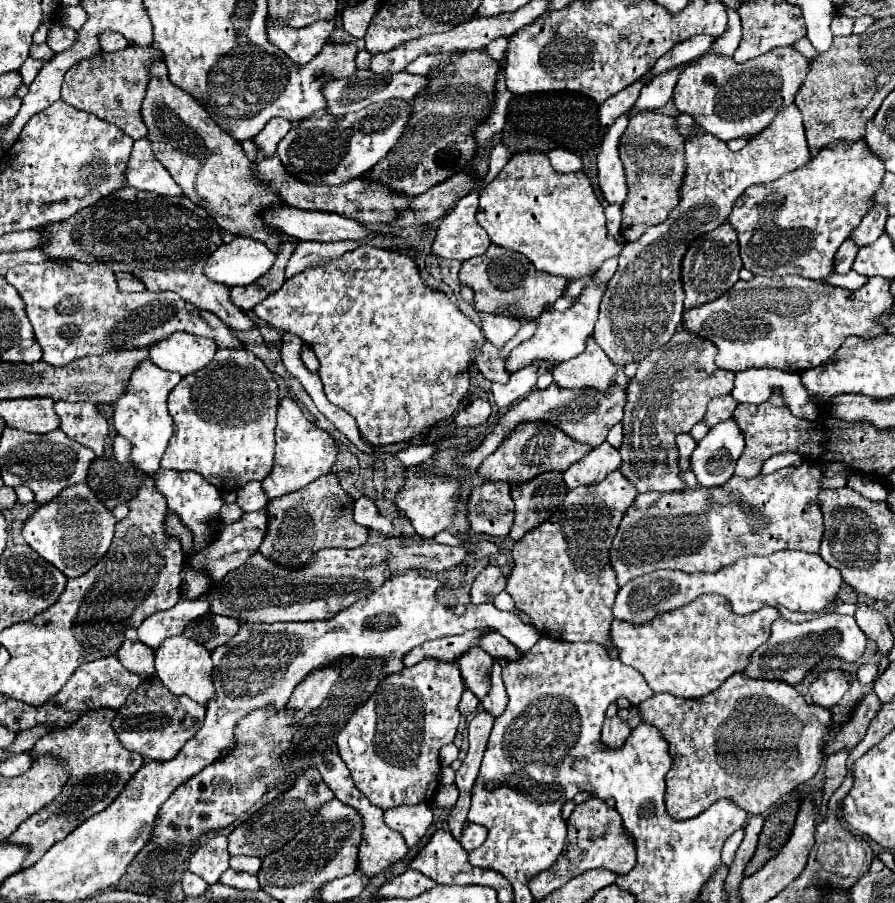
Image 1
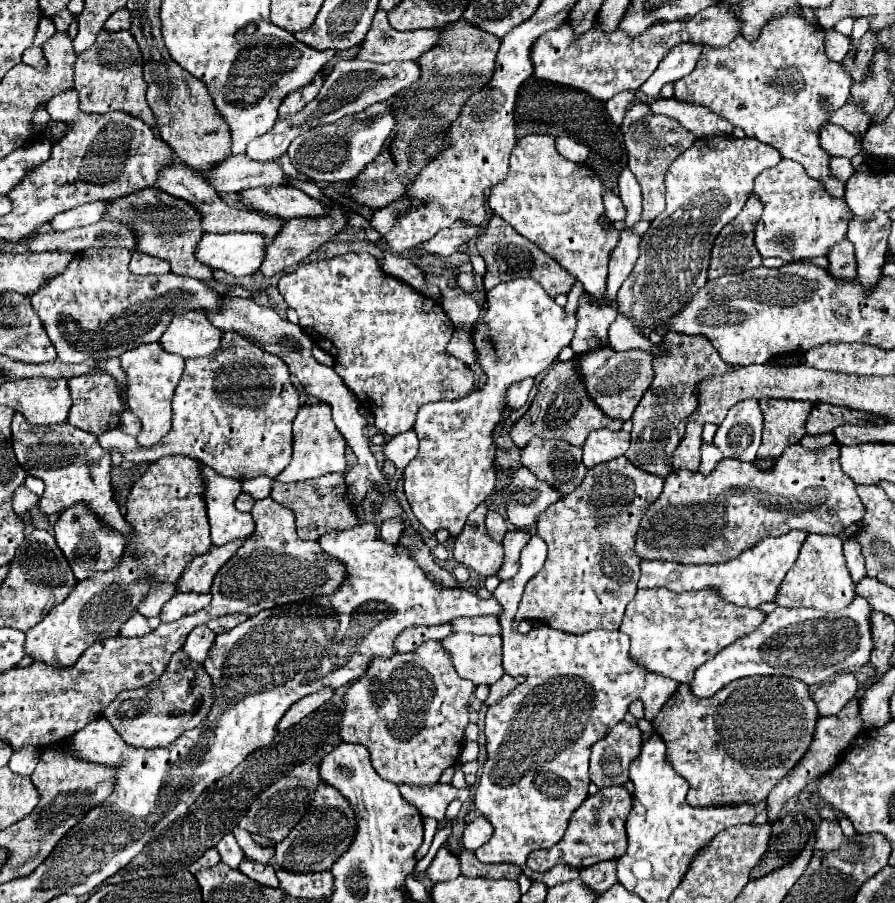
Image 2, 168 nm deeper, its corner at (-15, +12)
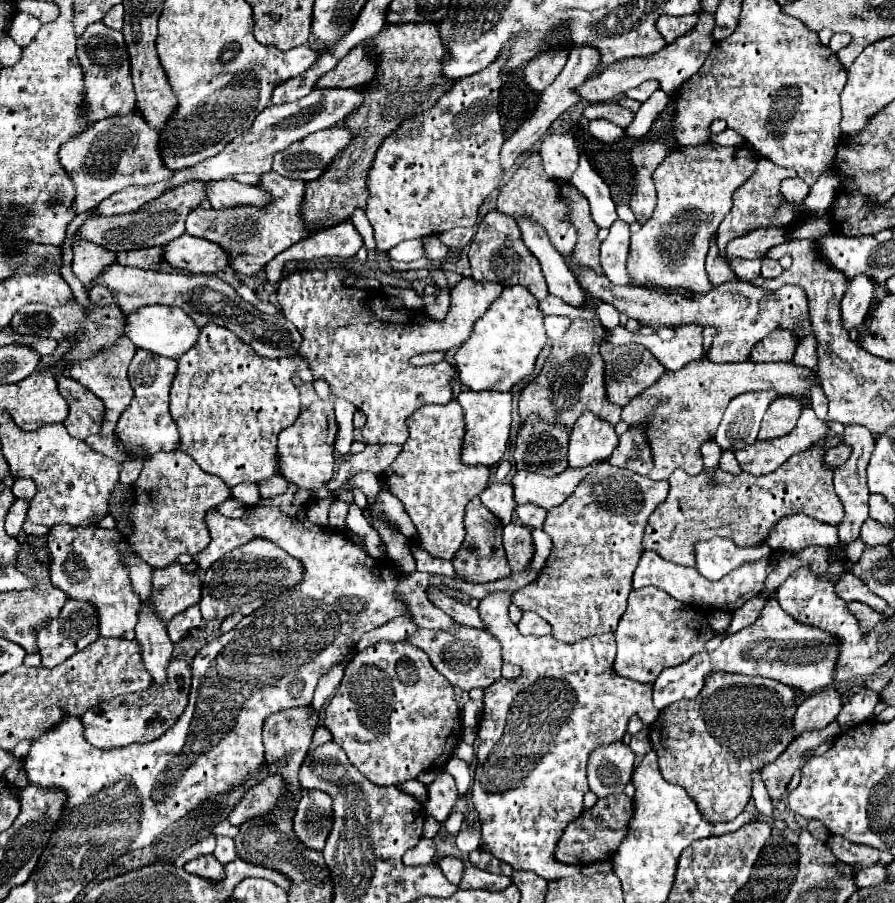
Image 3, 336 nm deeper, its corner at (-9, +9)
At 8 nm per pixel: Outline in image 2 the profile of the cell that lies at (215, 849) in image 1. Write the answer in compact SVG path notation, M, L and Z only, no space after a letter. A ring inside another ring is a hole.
M232 833L224 835L224 837L220 839L220 843L216 845L216 849L218 849L218 853L220 853L222 863L226 863L228 867L238 867L240 861L244 859L244 853L240 851L240 847L238 847L238 843L236 843L236 839L234 839Z

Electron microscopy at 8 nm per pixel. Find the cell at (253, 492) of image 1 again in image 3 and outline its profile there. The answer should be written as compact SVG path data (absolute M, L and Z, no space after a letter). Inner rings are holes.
M246 482L246 484L238 484L238 486L234 486L234 488L232 488L232 496L234 496L238 502L246 504L246 506L258 502L258 498L260 498L256 484L248 484L248 482Z

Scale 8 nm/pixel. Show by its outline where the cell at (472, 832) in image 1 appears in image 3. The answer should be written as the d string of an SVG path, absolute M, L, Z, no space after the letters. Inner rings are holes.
M472 828L461 830L455 837L455 844L458 850L462 852L472 852L479 848L481 841L481 833L474 831Z

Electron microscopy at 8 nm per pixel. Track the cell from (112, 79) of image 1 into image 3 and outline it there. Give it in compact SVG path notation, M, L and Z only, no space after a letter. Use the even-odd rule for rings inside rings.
M102 22L90 24L84 34L78 36L78 58L84 70L84 86L86 100L90 104L86 118L90 122L98 122L108 116L124 116L134 112L136 96L130 78L130 58L126 54L126 44L122 32L104 26Z

